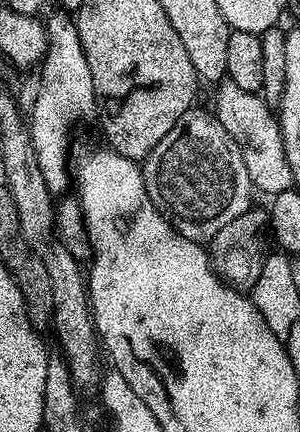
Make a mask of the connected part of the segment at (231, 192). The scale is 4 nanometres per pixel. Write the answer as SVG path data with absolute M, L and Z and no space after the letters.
M194 108L151 148L151 152L140 163L141 176L147 196L157 211L169 221L183 236L194 240L208 240L223 228L223 224L231 224L235 216L243 216L243 212L251 209L249 197L255 194L255 187L247 176L247 167L243 164L243 156L239 152L239 144L227 136L223 124L212 113Z

